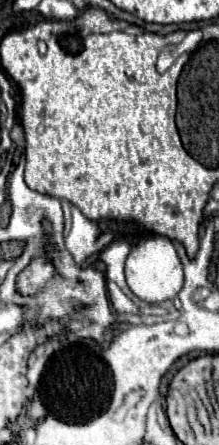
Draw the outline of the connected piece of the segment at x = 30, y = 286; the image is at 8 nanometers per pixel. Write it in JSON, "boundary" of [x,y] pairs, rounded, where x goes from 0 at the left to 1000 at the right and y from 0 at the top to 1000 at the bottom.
{"boundary":[[[210,578],[155,582],[91,618],[82,618],[82,654],[110,663],[155,663],[201,636],[247,618],[247,600]]]}

